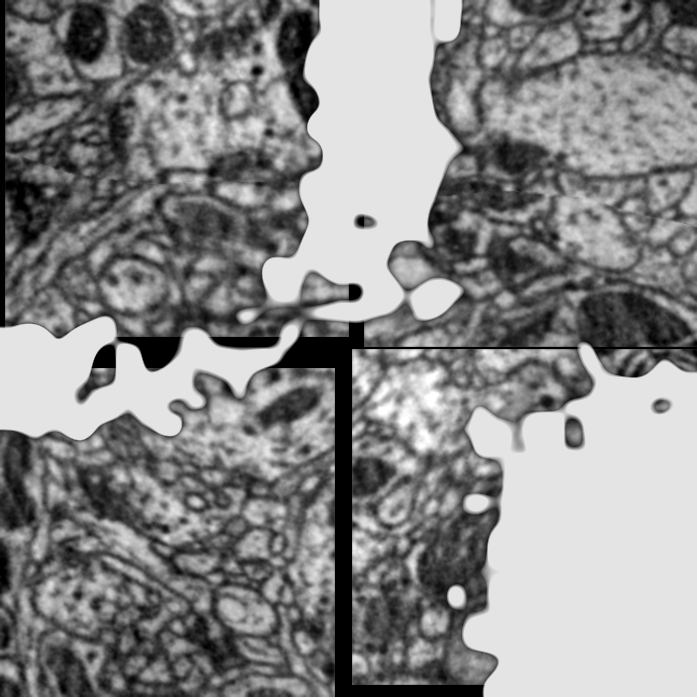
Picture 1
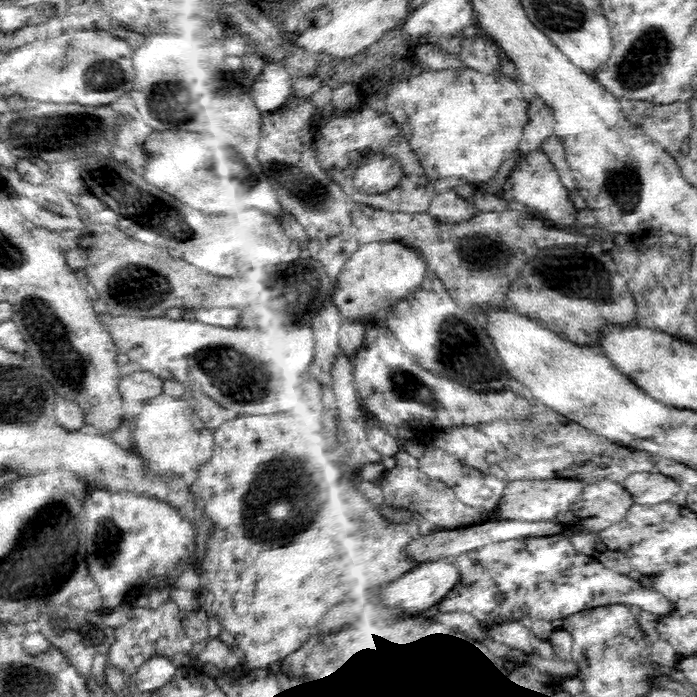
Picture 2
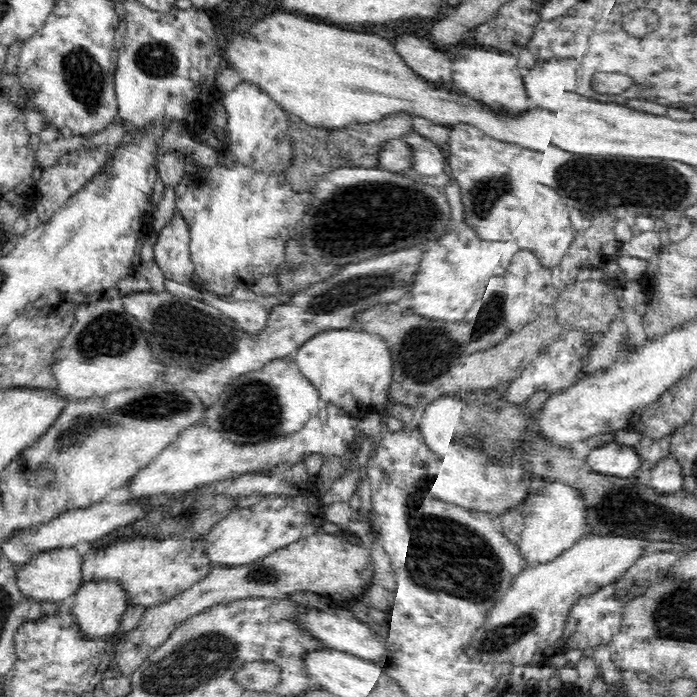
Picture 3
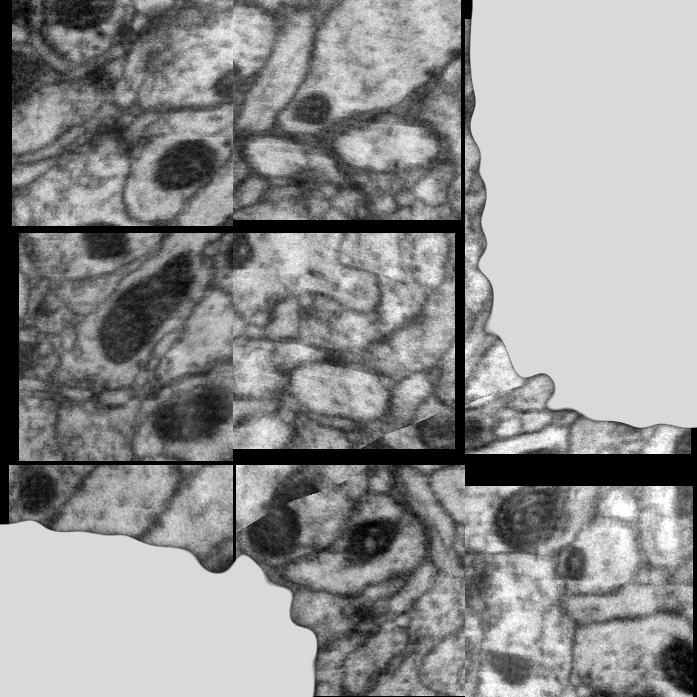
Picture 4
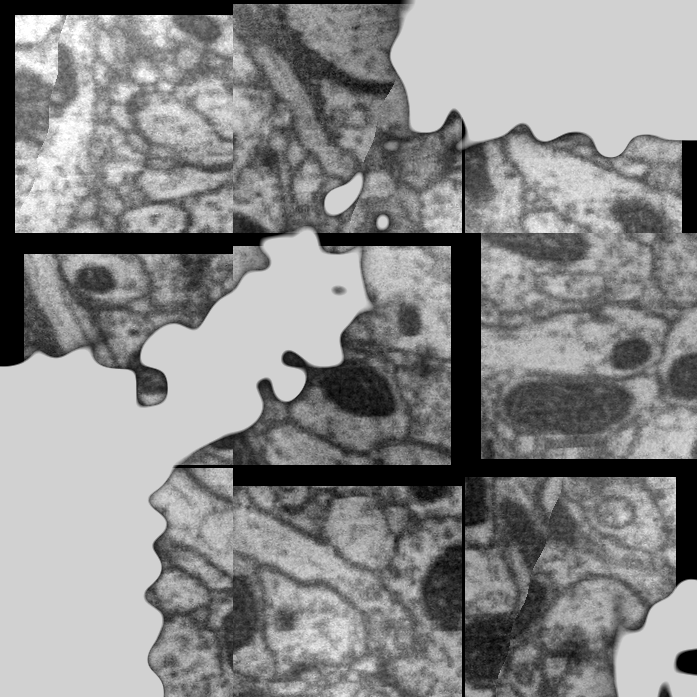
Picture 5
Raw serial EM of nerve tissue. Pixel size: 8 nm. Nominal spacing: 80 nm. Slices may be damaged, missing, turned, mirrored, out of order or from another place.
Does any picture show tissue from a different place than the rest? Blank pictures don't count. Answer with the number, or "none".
1

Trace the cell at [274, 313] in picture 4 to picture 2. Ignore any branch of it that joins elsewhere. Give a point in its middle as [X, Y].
[447, 207]

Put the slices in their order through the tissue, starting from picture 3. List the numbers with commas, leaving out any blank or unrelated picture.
3, 5, 2, 4

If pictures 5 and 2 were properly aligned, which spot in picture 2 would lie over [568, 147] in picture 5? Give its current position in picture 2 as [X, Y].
[149, 312]

